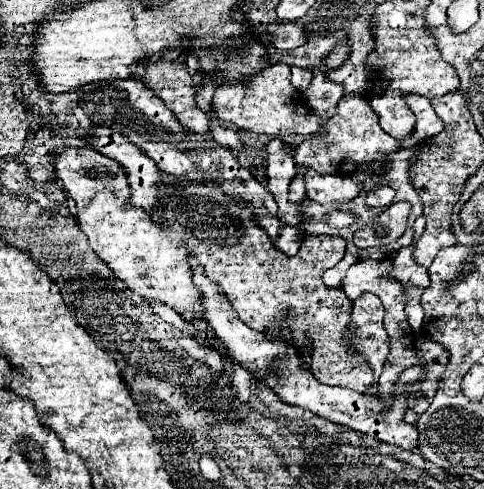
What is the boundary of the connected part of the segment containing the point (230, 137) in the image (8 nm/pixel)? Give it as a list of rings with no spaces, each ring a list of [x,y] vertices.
[[[213,122],[211,132],[213,132],[213,140],[217,140],[221,146],[225,146],[225,148],[229,148],[229,150],[241,150],[243,142],[239,140],[239,134],[237,134],[235,130],[223,128],[223,126],[219,126],[217,122]]]

